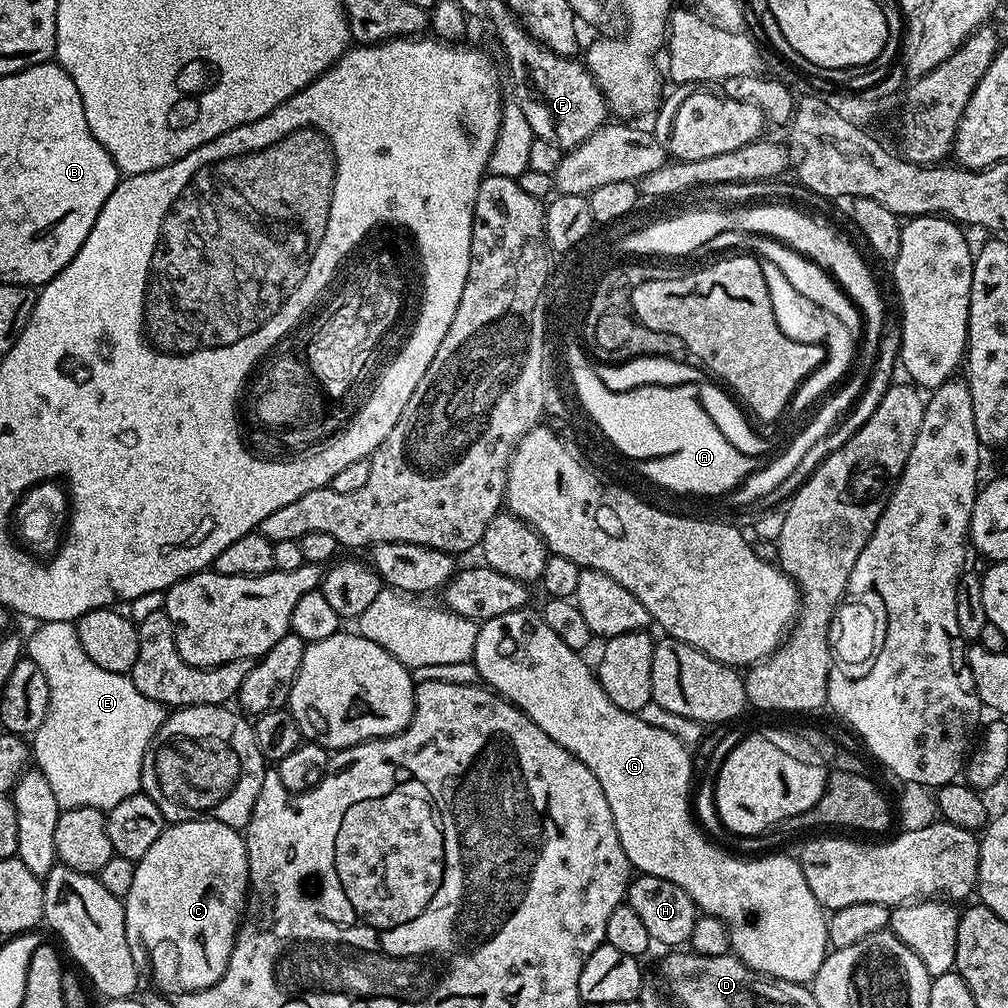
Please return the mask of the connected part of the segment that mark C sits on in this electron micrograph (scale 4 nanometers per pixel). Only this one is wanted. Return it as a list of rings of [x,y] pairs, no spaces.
[[[197,818],[183,820],[177,824],[169,823],[158,838],[158,842],[154,842],[154,846],[150,846],[150,850],[146,850],[146,854],[142,854],[142,858],[135,861],[135,866],[134,882],[130,885],[127,896],[123,897],[126,942],[130,942],[130,954],[134,958],[134,962],[137,966],[143,966],[145,969],[148,967],[152,971],[153,978],[161,984],[159,987],[168,994],[193,992],[214,986],[214,982],[218,982],[222,978],[222,974],[230,962],[230,954],[234,950],[234,942],[236,941],[236,932],[240,928],[240,921],[248,899],[248,855],[243,835],[237,829],[226,826],[217,820]]]

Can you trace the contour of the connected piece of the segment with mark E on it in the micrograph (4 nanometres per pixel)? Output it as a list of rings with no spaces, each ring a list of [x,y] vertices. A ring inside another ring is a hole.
[[[63,620],[37,623],[32,637],[26,640],[26,656],[42,670],[46,686],[50,686],[50,702],[46,718],[30,736],[30,756],[35,767],[46,774],[46,782],[54,793],[61,810],[66,808],[99,808],[118,806],[122,798],[130,798],[141,791],[142,762],[150,742],[164,725],[166,709],[163,704],[146,698],[134,686],[131,675],[111,673],[92,662],[82,650],[75,623]]]

